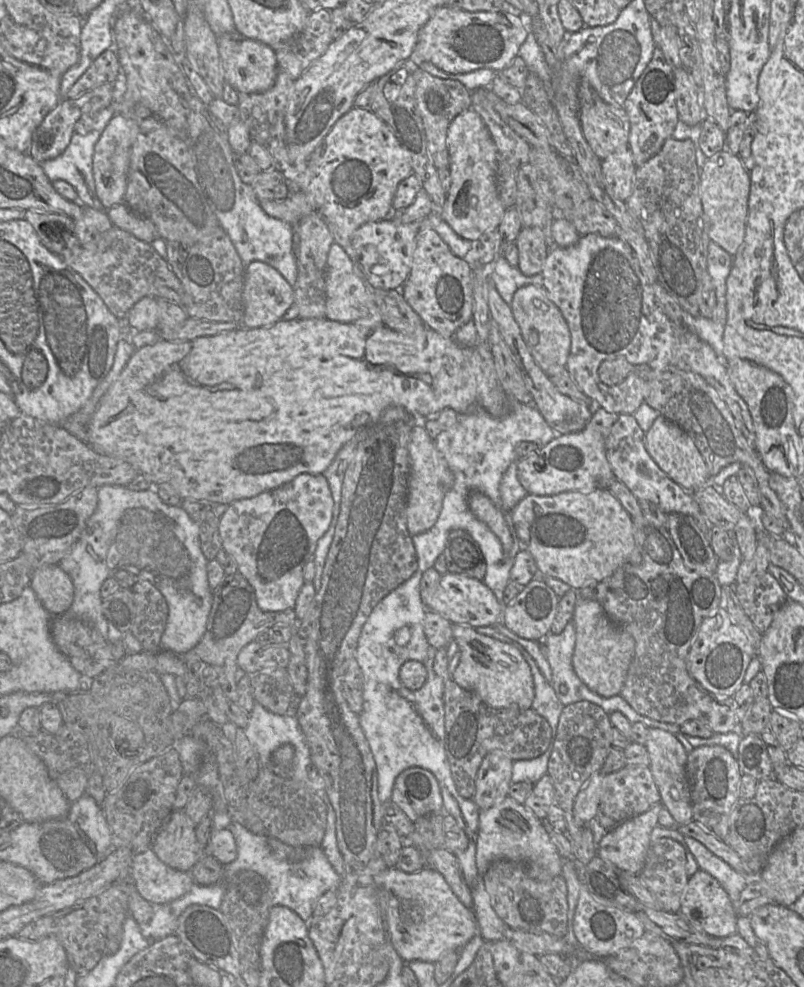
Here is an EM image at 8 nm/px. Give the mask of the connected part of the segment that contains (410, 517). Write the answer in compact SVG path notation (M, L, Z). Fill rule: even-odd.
M420 423L412 427L409 441L410 472L406 506L407 528L410 535L423 533L436 523L445 494L454 484L454 475L447 461L437 450L434 439Z

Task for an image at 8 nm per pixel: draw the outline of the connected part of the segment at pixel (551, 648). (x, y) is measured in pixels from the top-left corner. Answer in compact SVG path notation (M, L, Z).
M571 620L559 634L549 634L539 641L543 654L546 657L552 670L552 683L555 683L555 690L566 693L567 688L562 684L564 681L564 669L572 662L572 655L575 647L575 627Z

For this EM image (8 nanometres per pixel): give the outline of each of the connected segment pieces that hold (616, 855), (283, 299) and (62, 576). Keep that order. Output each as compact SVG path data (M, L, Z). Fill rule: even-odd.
M662 803L657 804L608 830L597 844L597 855L620 871L639 874L651 846L651 832L659 825L658 816L662 808Z
M253 261L245 267L242 290L242 326L245 328L271 326L281 320L293 304L293 286L275 268L261 261Z
M58 564L36 568L31 575L29 586L51 615L65 613L74 599L73 581Z

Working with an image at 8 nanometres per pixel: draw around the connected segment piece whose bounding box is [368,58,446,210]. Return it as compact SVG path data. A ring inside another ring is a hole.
M408 58L376 79L373 82L368 109L390 128L399 145L407 152L412 165L412 173L419 178L422 190L427 192L433 205L440 210L444 206L446 194L441 187L437 168L434 166L427 149L425 129L414 97L416 73L419 69L421 67Z

